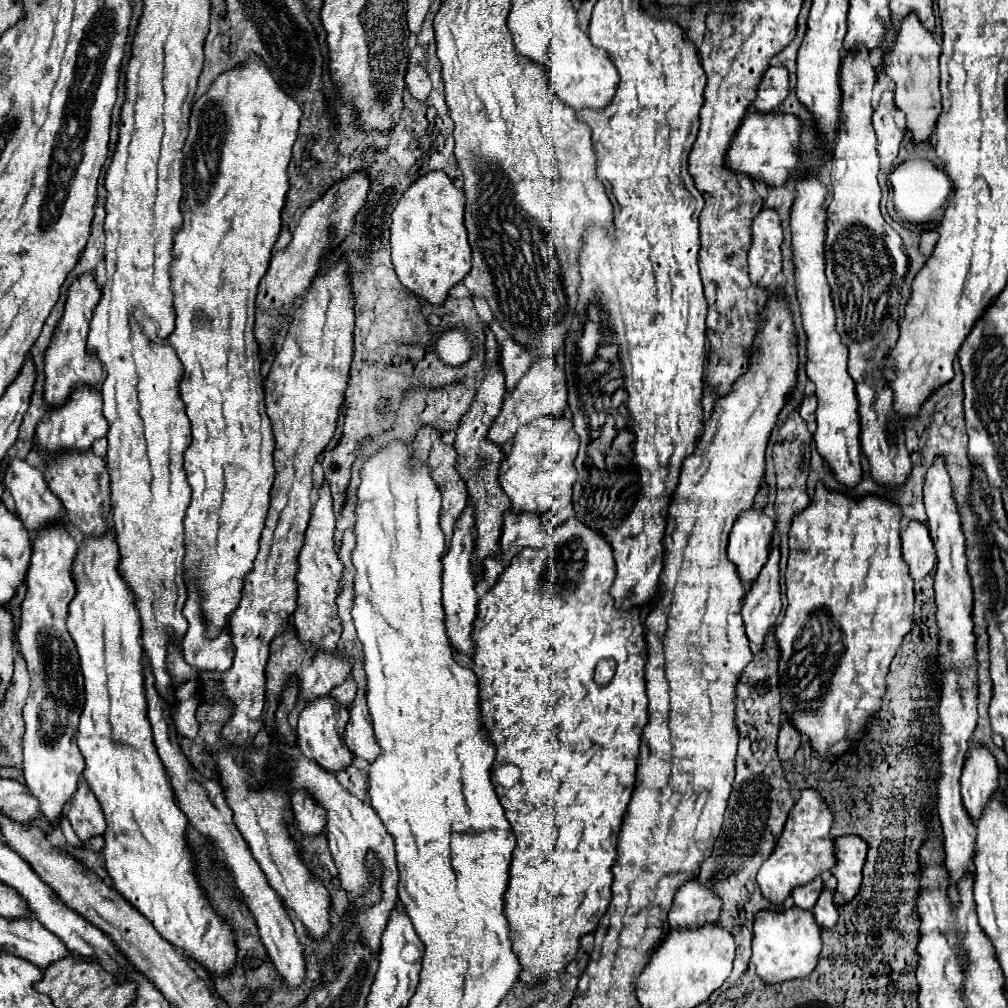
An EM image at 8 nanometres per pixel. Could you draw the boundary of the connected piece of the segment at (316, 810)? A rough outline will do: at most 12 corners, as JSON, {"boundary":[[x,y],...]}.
{"boundary":[[294,791],[292,809],[302,833],[324,831],[324,809],[308,791]]}

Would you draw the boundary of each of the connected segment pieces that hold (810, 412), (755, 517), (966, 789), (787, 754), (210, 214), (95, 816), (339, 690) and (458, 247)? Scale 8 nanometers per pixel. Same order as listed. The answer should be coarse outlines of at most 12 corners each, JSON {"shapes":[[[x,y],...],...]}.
{"shapes":[[[804,397],[800,417],[808,423],[816,411],[816,397]],[[742,511],[732,527],[728,559],[746,589],[764,567],[774,519]],[[974,743],[962,769],[962,801],[976,819],[998,787],[996,757]],[[790,719],[782,721],[778,753],[782,761],[794,757],[802,743]],[[250,57],[194,101],[174,241],[184,579],[208,635],[274,481],[254,299],[302,109]],[[86,783],[72,795],[68,819],[84,843],[106,831]],[[344,679],[330,695],[342,705],[356,697],[356,681]],[[444,171],[392,211],[404,287],[434,305],[472,267],[464,191]]]}

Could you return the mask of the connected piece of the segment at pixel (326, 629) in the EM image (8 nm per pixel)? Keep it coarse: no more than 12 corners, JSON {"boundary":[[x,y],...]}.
{"boundary":[[316,483],[298,557],[302,641],[336,649],[342,563],[330,485]]}

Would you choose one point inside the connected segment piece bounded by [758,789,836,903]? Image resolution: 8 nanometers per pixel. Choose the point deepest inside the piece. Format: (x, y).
(804, 851)

